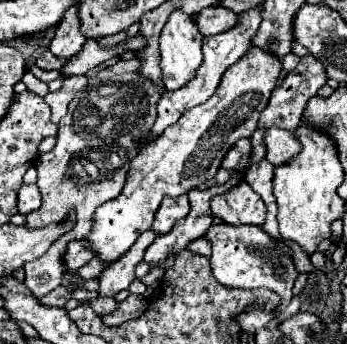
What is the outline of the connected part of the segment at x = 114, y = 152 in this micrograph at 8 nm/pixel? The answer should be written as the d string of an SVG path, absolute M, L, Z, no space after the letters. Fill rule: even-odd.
M108 70L98 72L98 76L88 80L88 86L80 90L70 106L68 114L58 124L58 142L54 150L38 158L38 188L42 192L42 206L26 214L26 228L44 228L46 224L58 224L74 212L76 222L66 236L58 238L38 260L24 264L24 284L34 292L34 296L46 296L58 288L68 274L64 268L62 254L66 254L66 244L86 238L92 232L94 212L106 200L120 196L130 162L138 152L134 152L134 140L144 138L154 120L156 104L164 90L154 88L146 76L138 72L132 74L112 74ZM72 166L86 166L86 180L82 180Z

